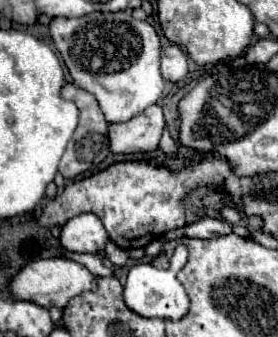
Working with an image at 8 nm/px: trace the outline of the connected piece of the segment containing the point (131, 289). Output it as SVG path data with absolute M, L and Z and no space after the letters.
M138 263L130 267L128 279L124 285L124 301L126 305L142 315L142 317L160 317L160 319L178 319L186 315L186 309L190 305L190 299L186 297L186 291L182 289L180 281L170 269L158 269L150 263Z

